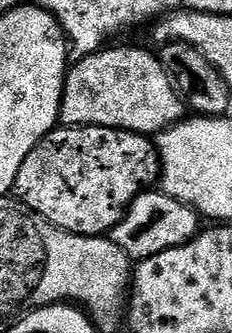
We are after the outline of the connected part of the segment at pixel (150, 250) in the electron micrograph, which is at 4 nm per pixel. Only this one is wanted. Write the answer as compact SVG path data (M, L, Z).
M146 190L140 192L125 209L125 216L113 227L111 238L115 246L128 254L130 261L140 262L155 254L163 254L163 250L188 244L196 238L202 224L202 217L191 206L171 198L166 192Z

